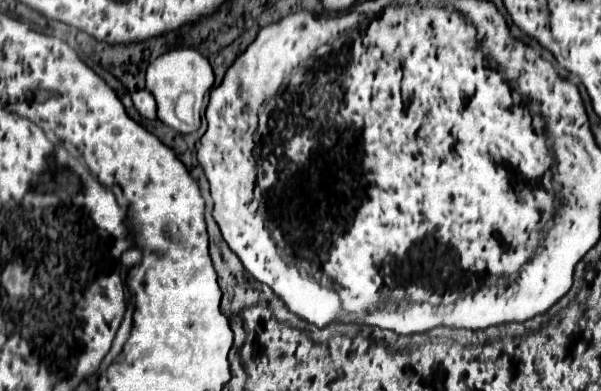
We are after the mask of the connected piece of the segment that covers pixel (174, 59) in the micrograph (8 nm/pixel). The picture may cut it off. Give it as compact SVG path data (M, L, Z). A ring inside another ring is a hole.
M178 48L178 50L166 52L166 54L158 56L156 60L152 60L148 70L146 70L146 88L154 94L154 98L158 102L158 118L178 132L192 132L200 126L198 114L202 108L202 100L204 100L206 92L210 92L212 84L214 84L214 72L212 72L208 58L204 58L200 52L196 52L192 48ZM182 92L194 92L196 94L196 124L194 126L188 126L186 122L178 120L174 114L176 100Z

